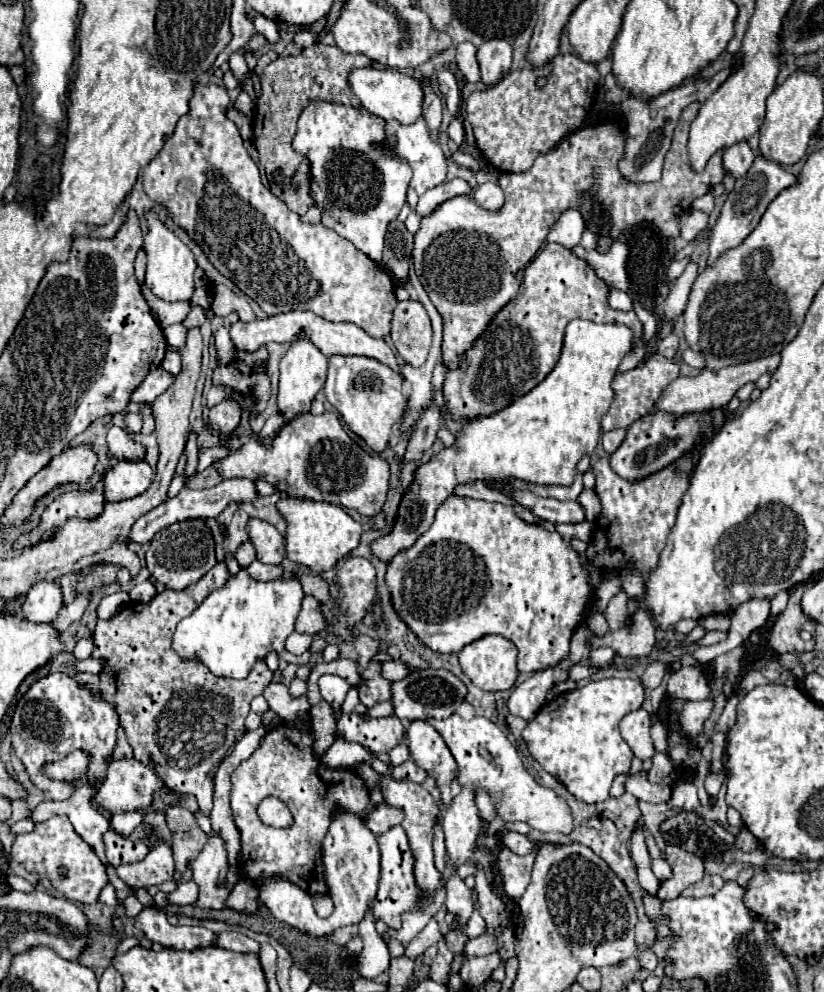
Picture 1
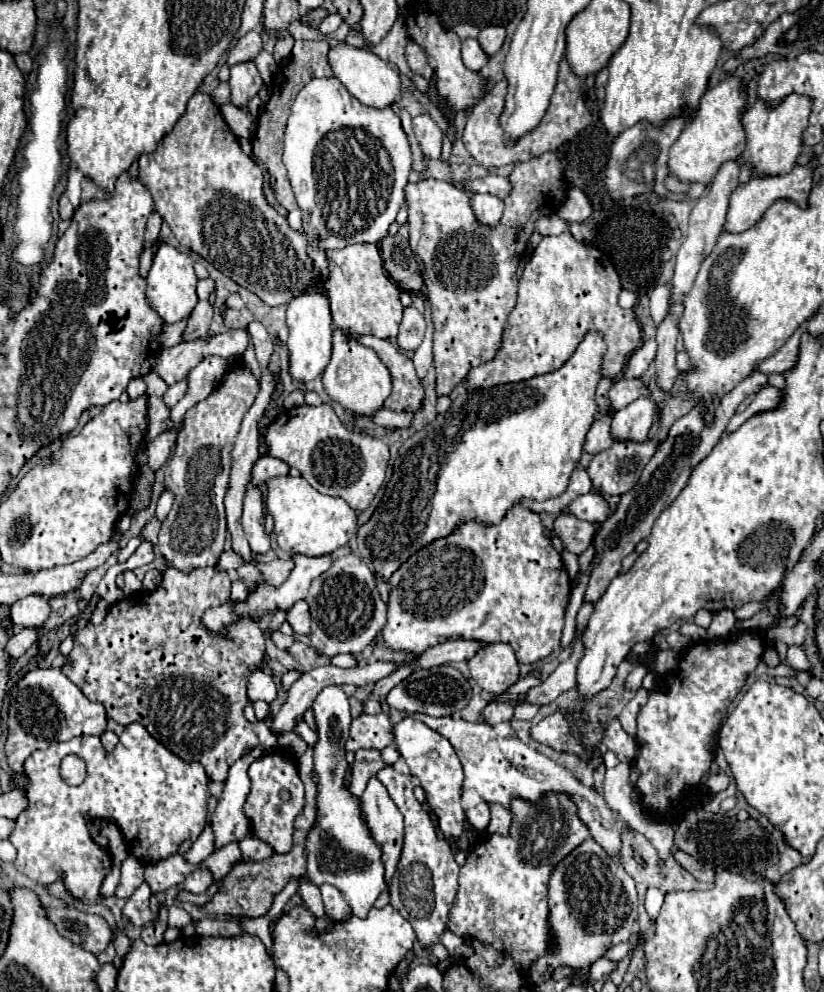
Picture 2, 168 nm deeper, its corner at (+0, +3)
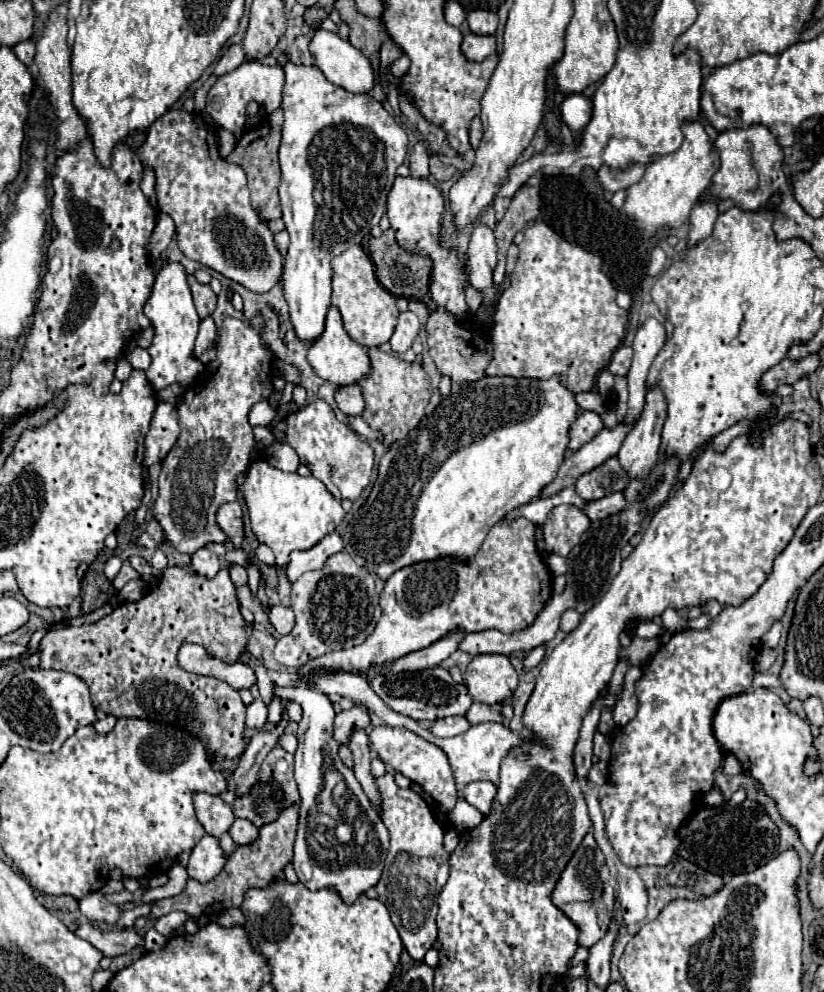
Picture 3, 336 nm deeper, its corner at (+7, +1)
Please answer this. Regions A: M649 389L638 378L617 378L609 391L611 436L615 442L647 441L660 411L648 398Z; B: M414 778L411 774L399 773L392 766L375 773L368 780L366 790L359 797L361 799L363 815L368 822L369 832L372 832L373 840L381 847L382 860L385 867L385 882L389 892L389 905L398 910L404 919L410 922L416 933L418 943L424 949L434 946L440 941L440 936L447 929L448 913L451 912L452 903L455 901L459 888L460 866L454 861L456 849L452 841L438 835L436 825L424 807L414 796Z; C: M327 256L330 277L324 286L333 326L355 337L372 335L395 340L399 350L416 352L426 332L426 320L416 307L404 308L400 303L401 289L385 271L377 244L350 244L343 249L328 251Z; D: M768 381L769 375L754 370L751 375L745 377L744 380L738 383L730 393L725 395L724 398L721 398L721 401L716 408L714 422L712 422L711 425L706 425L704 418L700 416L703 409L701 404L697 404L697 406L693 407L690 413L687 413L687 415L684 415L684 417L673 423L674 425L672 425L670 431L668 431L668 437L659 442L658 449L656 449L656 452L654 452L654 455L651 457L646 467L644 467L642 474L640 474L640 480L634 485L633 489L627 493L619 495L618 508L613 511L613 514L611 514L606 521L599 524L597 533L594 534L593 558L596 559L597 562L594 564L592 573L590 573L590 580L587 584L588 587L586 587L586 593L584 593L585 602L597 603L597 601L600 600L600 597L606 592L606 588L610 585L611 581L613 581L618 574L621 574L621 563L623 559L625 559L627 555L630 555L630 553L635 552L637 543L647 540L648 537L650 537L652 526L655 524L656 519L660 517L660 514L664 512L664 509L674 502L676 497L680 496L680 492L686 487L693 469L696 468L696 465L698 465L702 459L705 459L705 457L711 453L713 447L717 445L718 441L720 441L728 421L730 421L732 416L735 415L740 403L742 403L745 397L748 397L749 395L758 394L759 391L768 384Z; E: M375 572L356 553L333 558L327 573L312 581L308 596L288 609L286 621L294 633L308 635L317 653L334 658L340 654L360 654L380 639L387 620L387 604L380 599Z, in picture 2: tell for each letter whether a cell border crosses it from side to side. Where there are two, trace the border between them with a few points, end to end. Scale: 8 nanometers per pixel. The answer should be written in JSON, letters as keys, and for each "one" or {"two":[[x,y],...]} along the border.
{"A":{"two":[[647,396],[638,396],[611,415]]},"B":{"two":[[375,774],[384,785],[389,797],[403,817],[402,846],[394,874],[387,884]]},"C":{"two":[[405,308],[402,312],[395,340]]},"D":"one","E":{"two":[[304,599],[308,605],[310,620],[308,634]]}}

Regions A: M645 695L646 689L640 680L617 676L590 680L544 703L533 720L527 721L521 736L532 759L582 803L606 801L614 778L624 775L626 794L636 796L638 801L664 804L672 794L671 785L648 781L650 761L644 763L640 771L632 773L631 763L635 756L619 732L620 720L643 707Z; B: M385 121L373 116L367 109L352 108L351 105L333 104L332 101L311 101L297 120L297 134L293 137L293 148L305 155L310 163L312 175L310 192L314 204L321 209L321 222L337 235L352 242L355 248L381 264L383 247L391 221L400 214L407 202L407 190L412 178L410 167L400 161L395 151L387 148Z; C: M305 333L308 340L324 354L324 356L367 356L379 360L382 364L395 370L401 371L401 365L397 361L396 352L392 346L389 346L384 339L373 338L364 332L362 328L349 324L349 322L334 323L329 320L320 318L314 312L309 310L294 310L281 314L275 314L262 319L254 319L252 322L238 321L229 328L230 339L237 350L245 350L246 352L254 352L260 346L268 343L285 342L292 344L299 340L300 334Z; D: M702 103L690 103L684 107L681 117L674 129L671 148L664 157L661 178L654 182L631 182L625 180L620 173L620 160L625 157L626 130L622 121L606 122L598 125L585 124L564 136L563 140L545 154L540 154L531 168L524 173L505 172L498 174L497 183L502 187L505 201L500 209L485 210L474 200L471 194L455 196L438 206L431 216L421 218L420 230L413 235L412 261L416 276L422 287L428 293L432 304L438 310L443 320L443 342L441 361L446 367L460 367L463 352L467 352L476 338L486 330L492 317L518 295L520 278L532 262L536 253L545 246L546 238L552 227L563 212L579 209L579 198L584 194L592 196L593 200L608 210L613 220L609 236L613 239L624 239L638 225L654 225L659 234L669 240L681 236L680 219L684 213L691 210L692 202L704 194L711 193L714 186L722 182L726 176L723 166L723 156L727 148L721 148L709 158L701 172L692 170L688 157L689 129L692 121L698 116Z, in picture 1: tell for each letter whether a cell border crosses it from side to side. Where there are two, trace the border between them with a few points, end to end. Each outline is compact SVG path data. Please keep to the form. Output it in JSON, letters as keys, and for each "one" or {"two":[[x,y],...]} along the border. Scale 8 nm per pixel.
{"A":"one","B":"one","C":"one","D":"one"}

